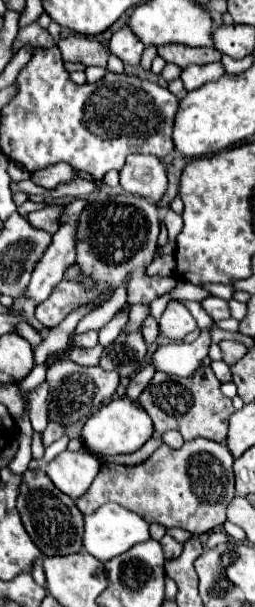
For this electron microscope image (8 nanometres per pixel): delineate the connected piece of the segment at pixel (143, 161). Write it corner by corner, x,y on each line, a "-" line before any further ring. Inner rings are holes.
130,155
120,171
120,187
158,203
168,187
166,169
154,155

